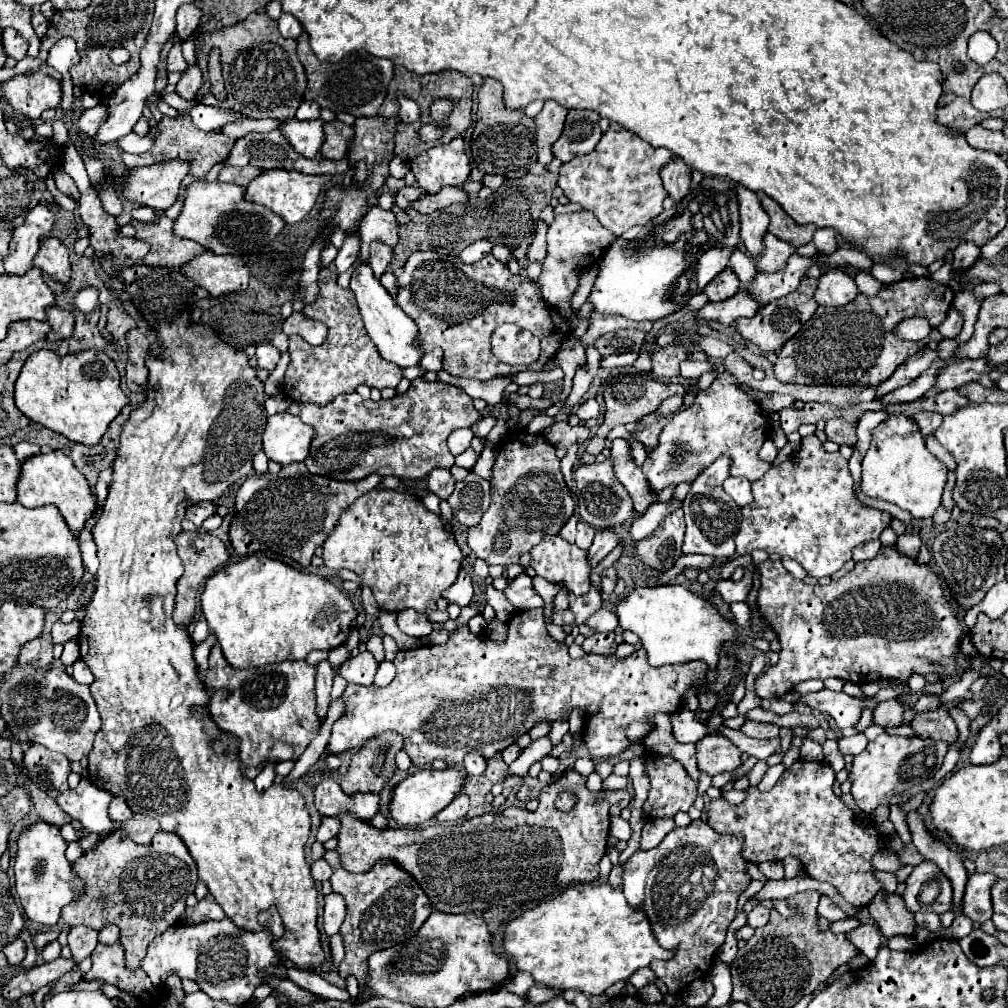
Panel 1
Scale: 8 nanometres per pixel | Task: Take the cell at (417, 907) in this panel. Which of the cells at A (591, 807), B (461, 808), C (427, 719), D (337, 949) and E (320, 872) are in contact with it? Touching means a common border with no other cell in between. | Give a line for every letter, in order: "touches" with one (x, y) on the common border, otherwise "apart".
A: touches (392, 862)
B: apart
C: apart
D: touches (343, 947)
E: touches (331, 865)

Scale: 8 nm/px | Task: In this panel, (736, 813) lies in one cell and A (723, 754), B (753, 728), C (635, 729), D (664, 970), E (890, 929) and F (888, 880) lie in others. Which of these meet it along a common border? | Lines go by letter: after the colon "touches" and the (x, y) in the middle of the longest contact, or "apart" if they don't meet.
A: apart
B: apart
C: apart
D: touches (730, 834)
E: touches (873, 897)
F: touches (878, 879)

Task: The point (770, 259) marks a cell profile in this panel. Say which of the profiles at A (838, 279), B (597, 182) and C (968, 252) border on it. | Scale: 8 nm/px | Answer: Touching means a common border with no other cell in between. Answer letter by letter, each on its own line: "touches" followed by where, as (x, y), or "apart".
A: apart
B: apart
C: apart

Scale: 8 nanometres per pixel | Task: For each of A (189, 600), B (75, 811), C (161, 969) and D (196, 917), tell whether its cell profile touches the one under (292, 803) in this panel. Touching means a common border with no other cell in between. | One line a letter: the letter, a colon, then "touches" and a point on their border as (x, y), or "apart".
A: touches (177, 582)
B: touches (100, 787)
C: touches (282, 935)
D: touches (217, 903)

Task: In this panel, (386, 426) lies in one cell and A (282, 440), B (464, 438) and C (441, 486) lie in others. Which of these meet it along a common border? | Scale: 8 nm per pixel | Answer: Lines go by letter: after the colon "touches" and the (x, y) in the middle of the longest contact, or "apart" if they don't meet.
A: touches (309, 425)
B: touches (449, 435)
C: touches (436, 467)

